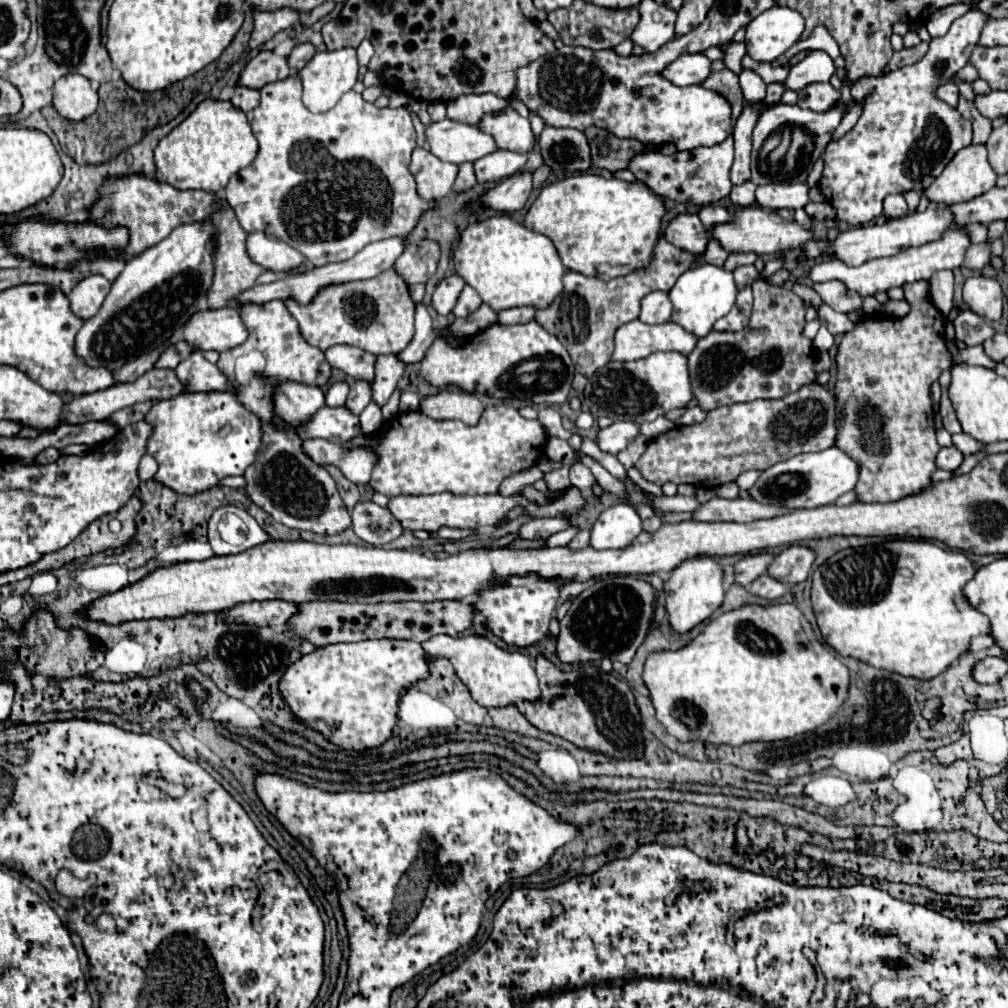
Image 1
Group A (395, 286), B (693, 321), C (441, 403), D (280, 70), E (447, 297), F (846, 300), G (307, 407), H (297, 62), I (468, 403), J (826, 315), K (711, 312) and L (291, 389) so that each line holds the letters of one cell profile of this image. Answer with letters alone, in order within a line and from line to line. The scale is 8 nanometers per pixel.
A
B K
C I
D
E
F
G L
H
J

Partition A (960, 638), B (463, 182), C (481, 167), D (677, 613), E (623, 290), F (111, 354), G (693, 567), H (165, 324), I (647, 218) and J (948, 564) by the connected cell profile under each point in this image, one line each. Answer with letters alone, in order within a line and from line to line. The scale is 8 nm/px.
A J
B
C
D G
E
F H
I

